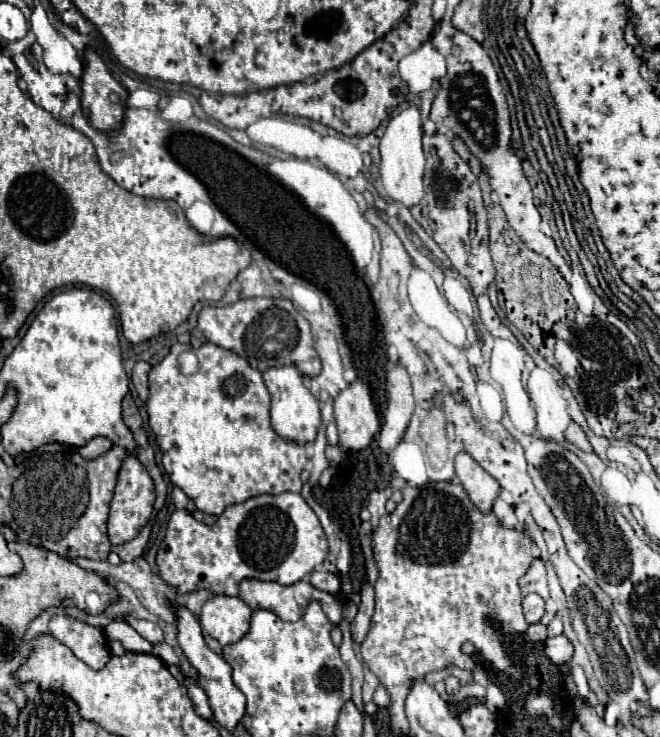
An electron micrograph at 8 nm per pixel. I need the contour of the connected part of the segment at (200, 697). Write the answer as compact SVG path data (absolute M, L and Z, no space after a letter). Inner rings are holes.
M185 678L185 684L187 684L187 690L189 690L189 696L193 700L193 706L195 706L195 712L199 716L203 716L205 720L211 720L213 718L213 712L211 712L211 706L209 706L209 700L207 700L207 694L203 692L203 688L197 686L197 682Z

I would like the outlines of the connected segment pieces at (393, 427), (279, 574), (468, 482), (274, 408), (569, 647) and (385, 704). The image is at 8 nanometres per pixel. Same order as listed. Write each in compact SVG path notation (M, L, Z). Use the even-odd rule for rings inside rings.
M395 364L387 370L387 412L379 436L379 446L383 452L391 452L399 444L413 410L415 404L407 370L401 364Z
M283 492L227 506L213 526L197 522L187 510L177 510L159 546L157 566L163 580L179 588L179 592L207 588L213 594L237 596L239 582L245 578L295 584L321 568L327 554L327 536L315 512L301 494Z
M459 452L455 456L455 472L465 488L465 492L469 494L471 502L481 510L481 512L489 512L493 506L493 500L499 494L499 482L487 474L473 456L469 456L467 452Z
M289 364L289 366L279 366L279 368L269 368L267 372L263 372L263 380L271 394L271 424L275 432L281 438L293 440L297 444L307 444L315 440L317 428L321 424L319 402L309 392L303 374L293 364Z
M563 634L561 636L555 636L555 638L547 638L545 640L545 654L551 658L551 662L555 666L563 666L573 656L573 644Z
M383 684L377 686L375 694L373 694L373 702L379 706L379 708L391 708L391 696L387 692L387 688Z

